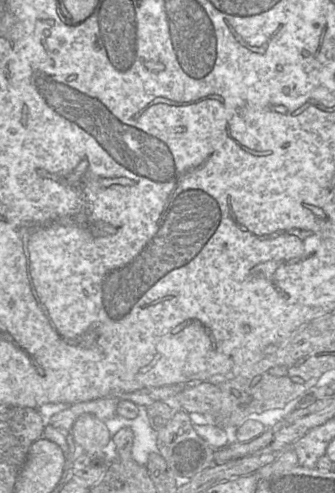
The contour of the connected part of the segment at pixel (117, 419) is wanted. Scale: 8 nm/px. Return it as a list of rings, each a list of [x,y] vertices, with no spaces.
[[[138,406],[138,415],[134,419],[125,419],[118,415],[114,417],[114,422],[121,425],[121,428],[131,428],[133,432],[131,459],[143,466],[148,463],[149,456],[153,452],[158,452],[157,436],[159,431],[152,429],[149,425],[146,408]]]

